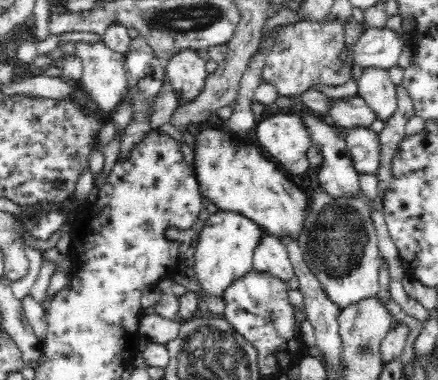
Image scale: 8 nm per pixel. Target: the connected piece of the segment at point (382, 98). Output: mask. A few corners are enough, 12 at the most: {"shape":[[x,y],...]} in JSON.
{"shape":[[364,69],[357,86],[376,120],[398,110],[389,71]]}

